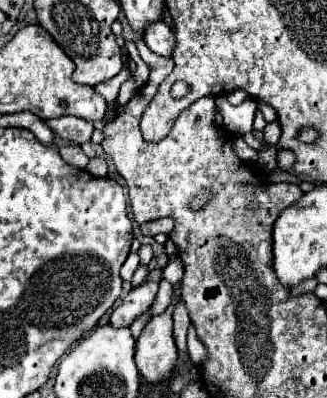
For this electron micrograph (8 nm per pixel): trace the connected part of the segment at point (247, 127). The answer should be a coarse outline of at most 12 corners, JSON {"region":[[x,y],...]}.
{"region":[[214,96],[216,108],[230,132],[252,132],[258,110],[248,98],[232,106],[226,96]]}

